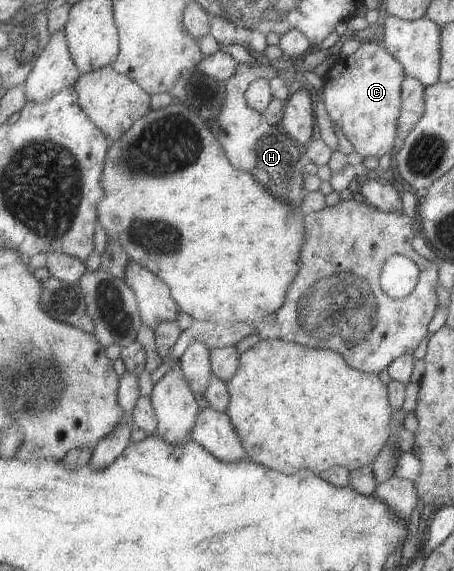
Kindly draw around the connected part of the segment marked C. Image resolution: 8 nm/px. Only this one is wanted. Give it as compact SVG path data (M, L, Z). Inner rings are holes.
M362 42L361 46L347 58L339 57L331 67L323 73L323 98L325 110L333 124L341 128L341 132L354 151L359 156L375 156L390 154L393 148L393 139L396 138L397 116L399 116L400 85L404 78L404 72L399 62L387 52L381 45L375 42Z

